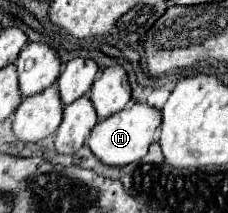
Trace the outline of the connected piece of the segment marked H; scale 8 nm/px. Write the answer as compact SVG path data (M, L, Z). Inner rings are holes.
M134 104L130 110L122 110L106 120L100 120L90 138L88 138L88 146L92 150L92 154L106 166L116 166L116 168L124 168L128 164L140 162L152 140L154 140L154 132L160 126L160 110L148 106L148 104Z

